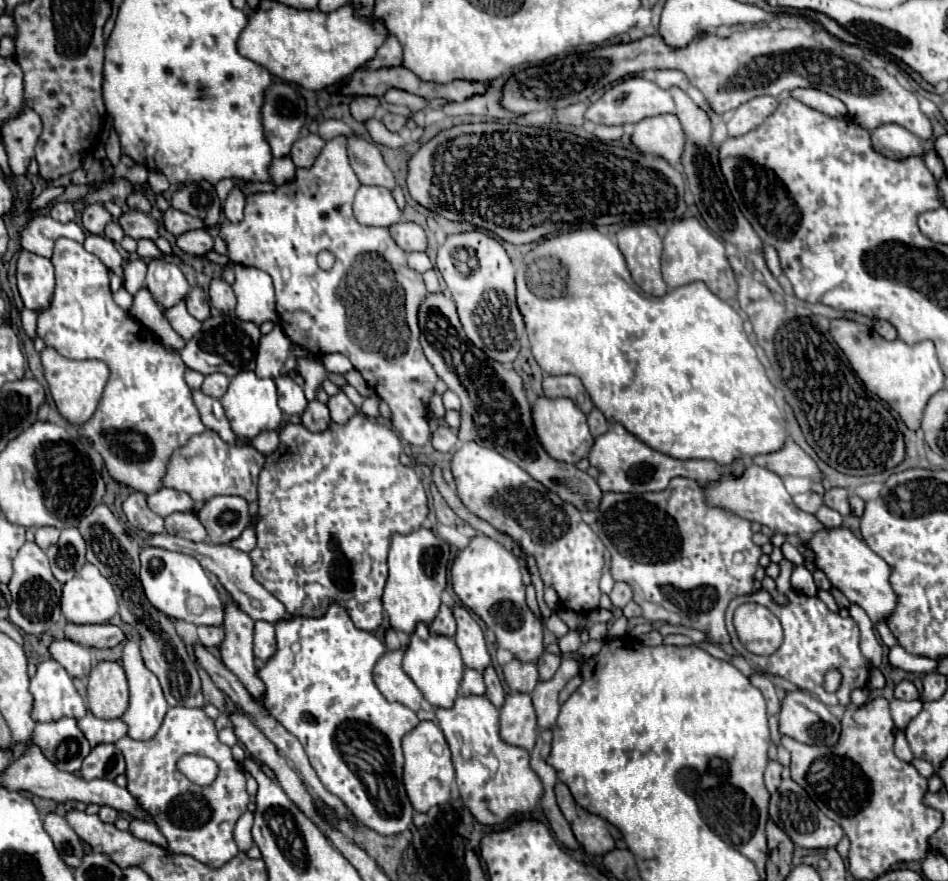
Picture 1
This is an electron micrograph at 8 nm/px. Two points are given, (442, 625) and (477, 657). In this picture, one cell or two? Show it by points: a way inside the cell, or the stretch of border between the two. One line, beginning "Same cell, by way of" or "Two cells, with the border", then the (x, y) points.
Two cells, with the border (450, 603), (452, 613), (454, 614), (457, 623), (457, 629), (454, 638)

